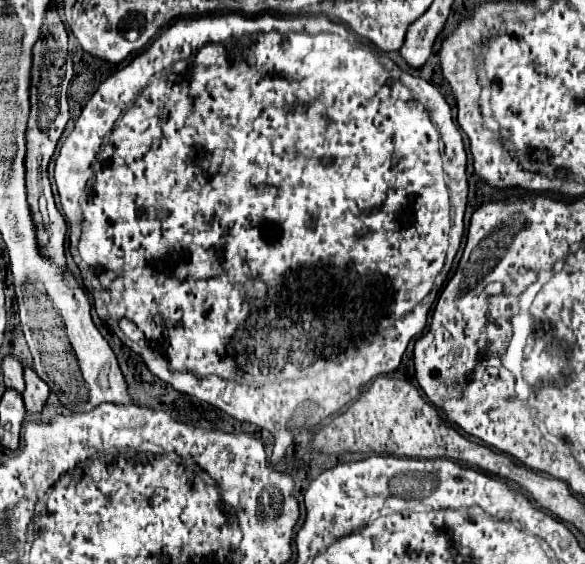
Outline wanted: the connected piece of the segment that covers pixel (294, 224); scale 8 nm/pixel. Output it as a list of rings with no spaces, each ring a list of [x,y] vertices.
[[[227,12],[226,15],[200,15],[200,17],[178,19],[176,23],[166,27],[152,41],[152,45],[148,49],[144,49],[140,55],[136,55],[132,59],[132,63],[128,63],[124,69],[110,75],[98,87],[98,91],[90,97],[90,101],[86,103],[86,107],[82,109],[82,113],[76,121],[74,131],[66,137],[66,141],[60,149],[60,155],[56,159],[54,179],[58,185],[58,193],[60,193],[62,213],[64,213],[64,219],[68,223],[68,229],[70,229],[70,253],[82,271],[82,279],[84,279],[86,289],[92,293],[93,305],[99,317],[104,319],[109,329],[126,347],[130,347],[134,353],[138,353],[144,359],[144,363],[148,365],[148,369],[156,377],[170,383],[176,391],[192,395],[200,401],[206,401],[206,403],[226,411],[234,419],[240,419],[240,421],[256,424],[262,429],[268,429],[276,439],[274,453],[270,457],[272,465],[276,465],[284,457],[288,445],[294,443],[294,407],[296,407],[296,433],[322,423],[326,417],[338,413],[344,405],[354,401],[360,395],[360,391],[364,389],[364,385],[368,385],[372,379],[392,373],[400,365],[400,359],[402,359],[410,339],[422,335],[422,329],[427,325],[432,303],[447,279],[464,233],[464,215],[469,192],[467,165],[468,159],[466,159],[462,135],[453,121],[451,107],[443,94],[434,85],[430,85],[428,81],[404,73],[388,56],[372,49],[370,45],[366,45],[366,43],[362,45],[362,41],[354,41],[352,31],[344,24],[333,22],[325,15],[311,15],[309,17],[308,15],[300,15],[288,19],[288,17],[276,17],[272,13],[262,13],[258,16],[249,17],[244,14],[241,15],[241,13]]]

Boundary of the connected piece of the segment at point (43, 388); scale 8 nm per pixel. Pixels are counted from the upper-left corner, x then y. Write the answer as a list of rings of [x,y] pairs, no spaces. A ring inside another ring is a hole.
[[[30,367],[24,369],[24,381],[26,381],[26,391],[24,391],[22,399],[24,399],[26,411],[28,413],[42,413],[46,399],[50,395],[50,387]]]

